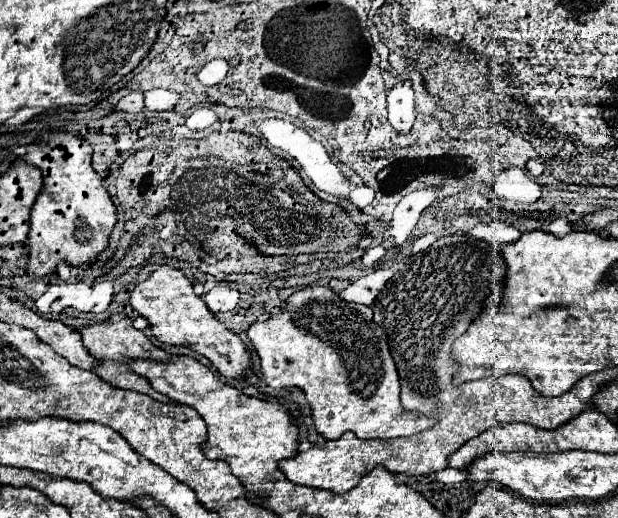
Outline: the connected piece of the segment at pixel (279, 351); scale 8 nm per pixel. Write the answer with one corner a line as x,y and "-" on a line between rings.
306,286
296,290
288,298
286,310
264,322
252,324
248,330
248,338
260,356
266,384
272,388
300,388
312,408
314,426
318,434
322,434
326,440
338,440
348,430
362,440
400,438
428,430
436,422
436,418
402,408
398,370
388,350
386,332
372,320
372,308
350,304
338,298
326,286

